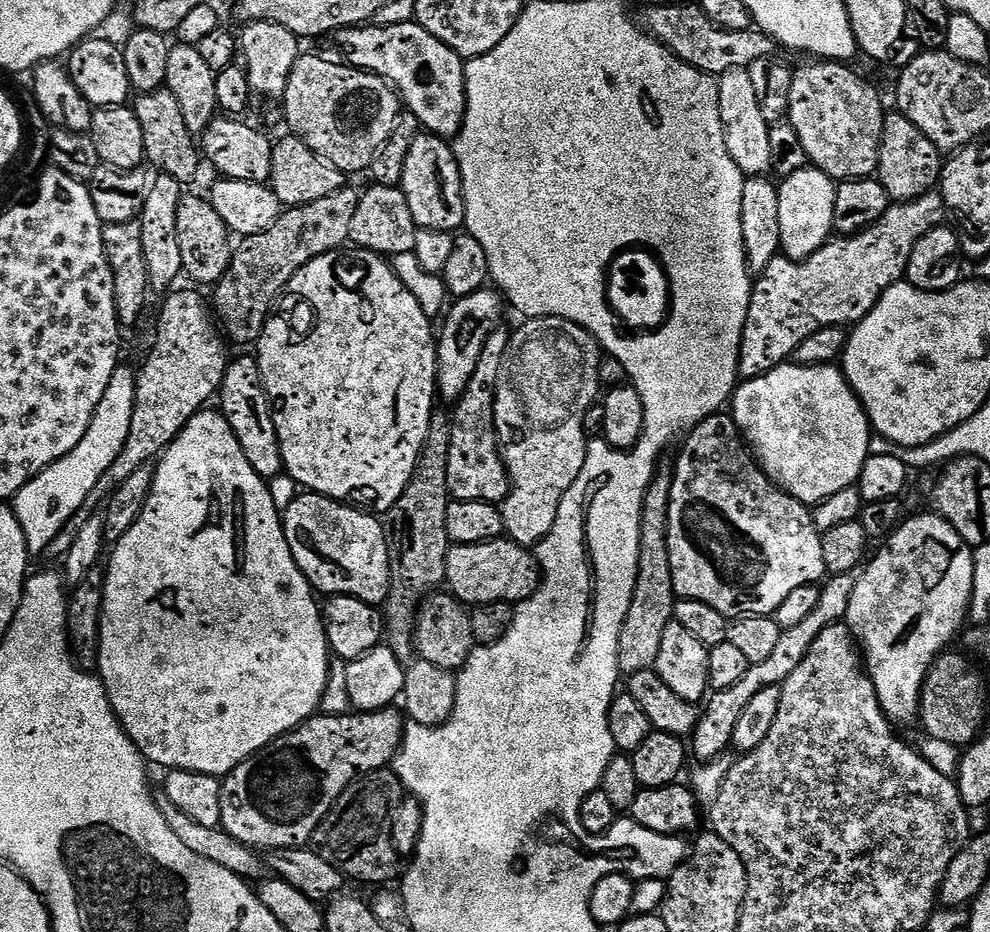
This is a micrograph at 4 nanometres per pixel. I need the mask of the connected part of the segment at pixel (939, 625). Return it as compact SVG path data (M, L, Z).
M935 514L905 519L896 533L883 541L881 548L884 549L876 557L873 555L856 576L846 623L862 649L867 674L872 679L885 716L897 725L915 725L920 714L924 682L932 665L959 634L964 620L966 624L969 619L974 590L974 549L962 539L958 530L954 530L954 526L950 526L950 522Z

